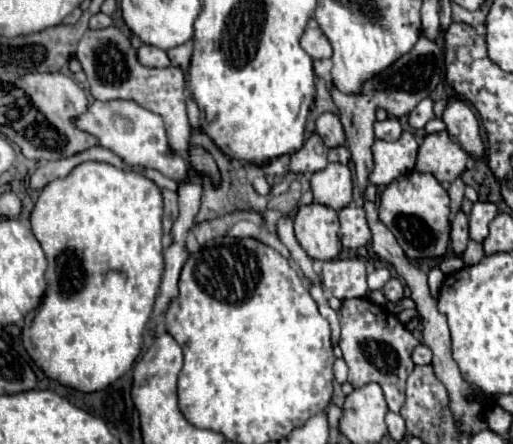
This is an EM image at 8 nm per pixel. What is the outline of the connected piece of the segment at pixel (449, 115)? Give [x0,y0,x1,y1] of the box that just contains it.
[443,100,485,158]

